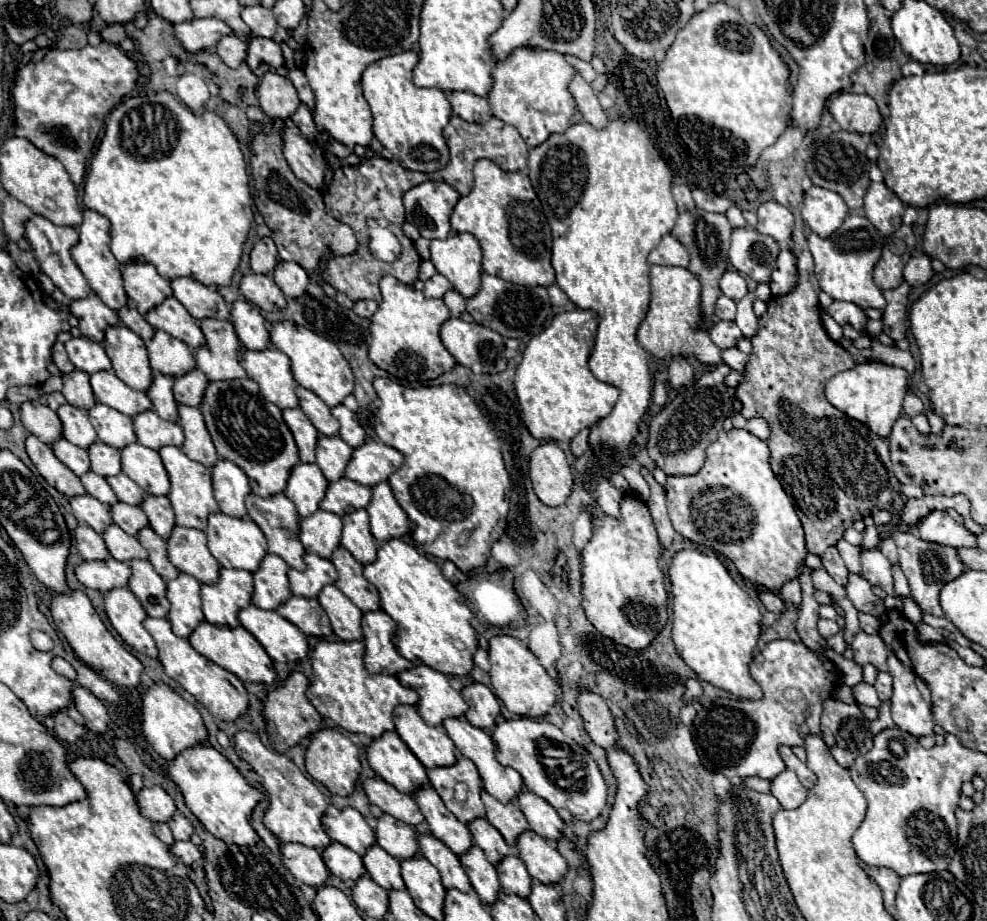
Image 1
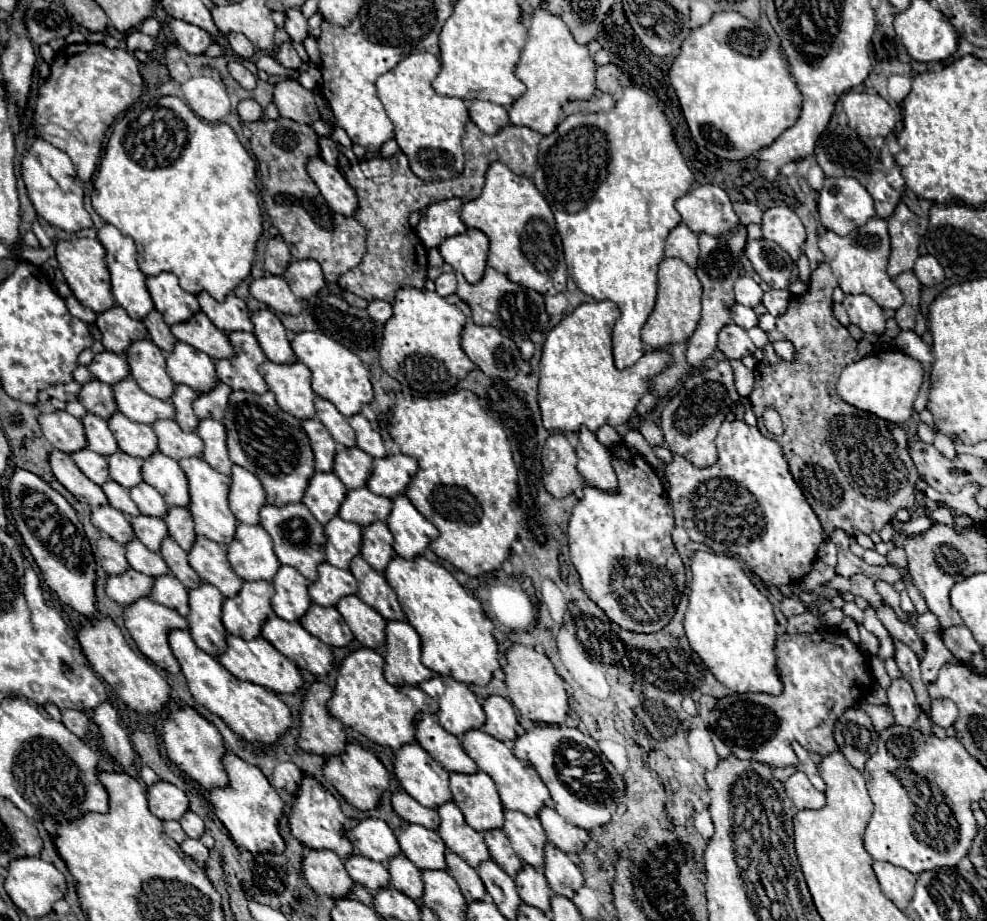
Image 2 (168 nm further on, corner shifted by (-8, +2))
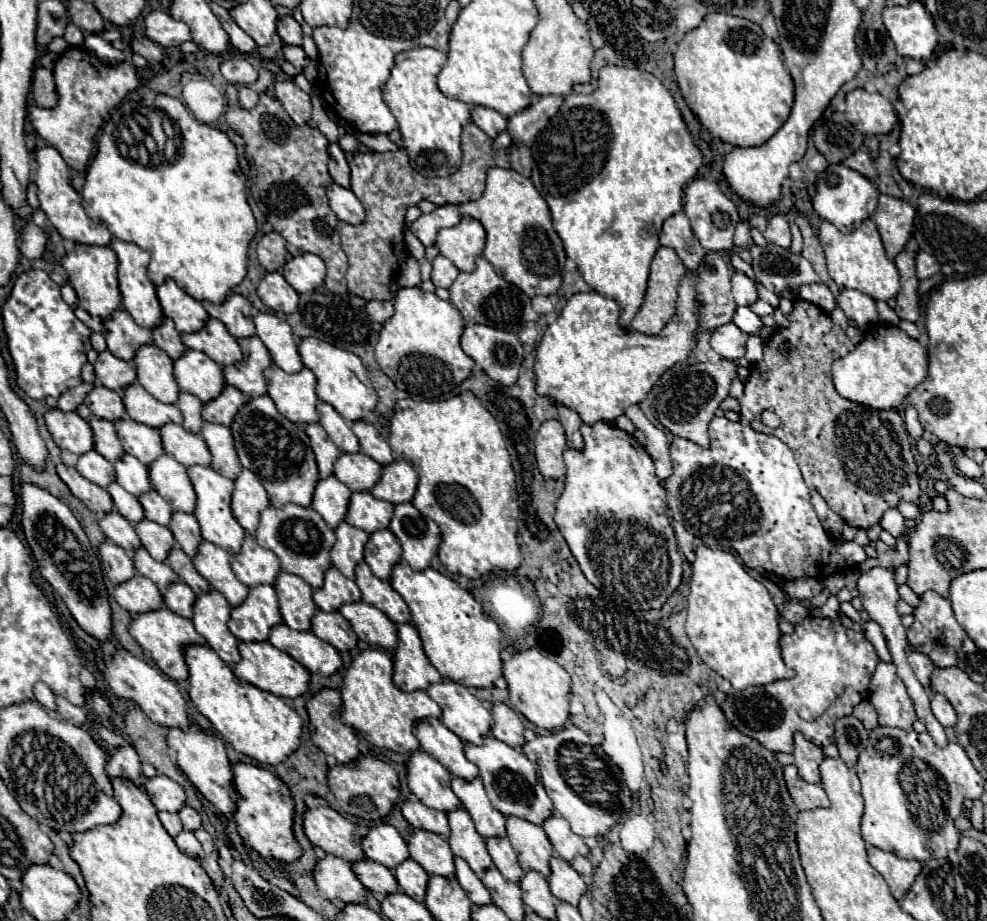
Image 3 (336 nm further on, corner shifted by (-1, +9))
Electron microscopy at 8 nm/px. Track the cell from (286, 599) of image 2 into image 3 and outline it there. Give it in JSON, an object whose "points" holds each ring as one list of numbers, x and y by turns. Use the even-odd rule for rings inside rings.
{"points":[[282,571,274,585,280,601,280,613,284,623,294,631,310,629,310,615,318,609,312,599,312,587,298,575]]}

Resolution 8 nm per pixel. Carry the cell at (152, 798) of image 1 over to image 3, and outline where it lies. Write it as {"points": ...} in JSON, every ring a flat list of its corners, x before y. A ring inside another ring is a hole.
{"points":[[156,775,156,777,148,779,144,783,144,787,150,795,150,801,154,803,154,807,158,811,180,811,186,803,184,789,170,777]]}

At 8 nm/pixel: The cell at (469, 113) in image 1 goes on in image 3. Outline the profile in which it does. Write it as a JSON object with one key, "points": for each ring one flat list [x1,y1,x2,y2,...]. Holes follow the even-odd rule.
{"points":[[472,107,472,121,488,135,488,137,496,137,500,131,506,129,506,119,496,113,494,109,488,107]]}

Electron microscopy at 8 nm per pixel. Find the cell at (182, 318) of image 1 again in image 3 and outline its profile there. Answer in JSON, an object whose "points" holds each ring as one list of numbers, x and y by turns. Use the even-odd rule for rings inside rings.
{"points":[[210,319,204,329,196,333,184,333,182,343,188,349,196,349,206,353,220,365,234,365,242,361,242,351,238,347,236,337,226,331,226,325,218,319]]}

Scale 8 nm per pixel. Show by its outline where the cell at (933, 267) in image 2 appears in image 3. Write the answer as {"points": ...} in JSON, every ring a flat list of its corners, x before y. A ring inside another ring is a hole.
{"points":[[920,251,916,255,916,275,918,275,918,279,928,279,928,277,936,275,938,271,940,271,940,265,932,255,928,255,924,251]]}

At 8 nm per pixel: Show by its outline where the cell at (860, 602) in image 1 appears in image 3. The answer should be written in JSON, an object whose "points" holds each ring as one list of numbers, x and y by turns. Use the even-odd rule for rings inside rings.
{"points":[[908,645,908,661,910,661,912,669,914,669,916,679,922,683,922,687,930,689,930,675,934,671,932,661,926,655,922,655,920,651,916,651,912,645]]}

